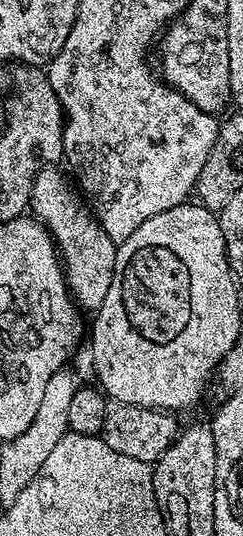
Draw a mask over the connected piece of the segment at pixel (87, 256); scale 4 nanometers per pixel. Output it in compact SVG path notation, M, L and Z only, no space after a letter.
M46 166L37 173L32 185L30 210L53 236L65 271L65 284L69 286L74 302L82 310L96 311L100 309L103 299L107 299L107 287L111 287L117 245L103 231L74 182L59 170L56 166Z

